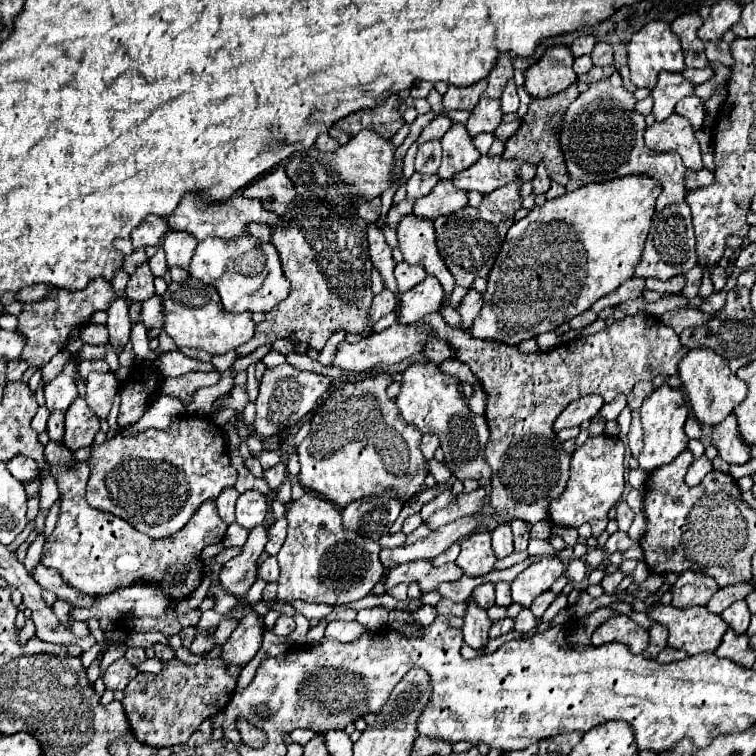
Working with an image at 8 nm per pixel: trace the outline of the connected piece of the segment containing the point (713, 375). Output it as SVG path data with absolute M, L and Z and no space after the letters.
M710 348L690 350L678 364L678 376L684 382L684 392L688 396L694 416L700 420L700 424L710 426L710 428L716 422L724 420L736 408L736 404L740 404L740 400L744 400L744 396L748 392L746 384L736 374L732 374L726 360Z

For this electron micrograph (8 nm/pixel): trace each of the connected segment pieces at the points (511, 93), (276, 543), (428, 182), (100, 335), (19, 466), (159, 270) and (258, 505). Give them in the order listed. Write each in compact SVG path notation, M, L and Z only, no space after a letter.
M508 80L506 88L504 88L504 94L502 94L502 98L500 98L500 110L502 110L504 114L518 110L518 94L516 94L516 84L514 84L514 80Z
M278 518L278 520L272 524L272 528L268 530L270 540L268 540L268 544L266 544L266 552L268 552L270 556L276 556L278 550L282 548L284 538L286 538L286 526L288 526L286 518Z
M414 174L408 182L406 182L406 188L408 188L408 198L410 200L416 200L416 198L422 198L426 196L436 184L438 184L438 174Z
M89 323L80 329L80 339L83 344L106 345L109 343L109 333L105 325Z
M16 456L16 460L8 462L6 468L10 470L10 474L14 478L18 478L20 482L30 482L30 480L36 480L38 478L38 468L36 468L36 462L34 460L28 460L24 456Z
M160 246L156 250L156 254L148 260L148 264L150 264L150 270L152 270L154 276L164 276L164 272L168 270L168 264L166 264L166 258L164 258L164 250Z
M256 490L244 492L236 502L236 522L246 530L260 526L266 518L266 512L268 512L266 496Z

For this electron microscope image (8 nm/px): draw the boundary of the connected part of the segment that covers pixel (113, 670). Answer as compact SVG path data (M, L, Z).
M120 658L106 670L104 686L106 690L112 690L112 692L123 691L136 674L138 670L132 664L128 664L124 658Z

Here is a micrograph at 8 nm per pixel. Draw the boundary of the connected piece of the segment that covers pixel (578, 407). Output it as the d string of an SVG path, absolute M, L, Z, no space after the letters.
M598 394L592 396L584 396L576 402L570 402L568 408L558 416L558 420L554 422L554 430L560 432L562 428L572 428L572 426L580 426L584 420L592 420L600 408L602 408L604 400Z

